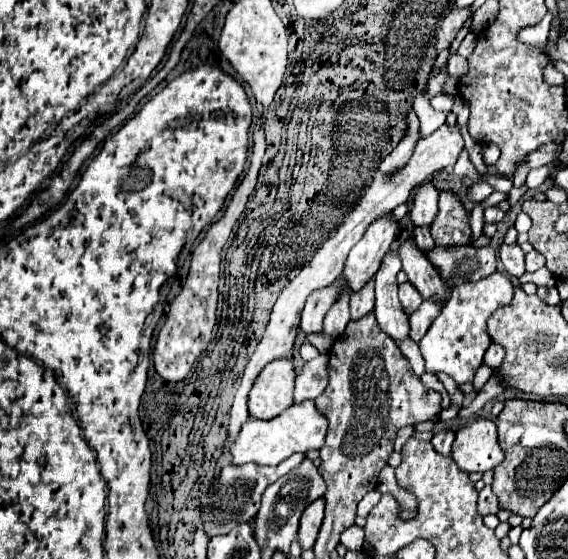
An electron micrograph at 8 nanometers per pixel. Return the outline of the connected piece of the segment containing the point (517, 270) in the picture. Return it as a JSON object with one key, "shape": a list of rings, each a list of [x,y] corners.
{"shape":[[[503,244],[501,250],[499,250],[499,258],[503,262],[503,268],[511,276],[521,278],[525,274],[525,254],[523,254],[523,250],[517,244],[513,244],[513,246]]]}

